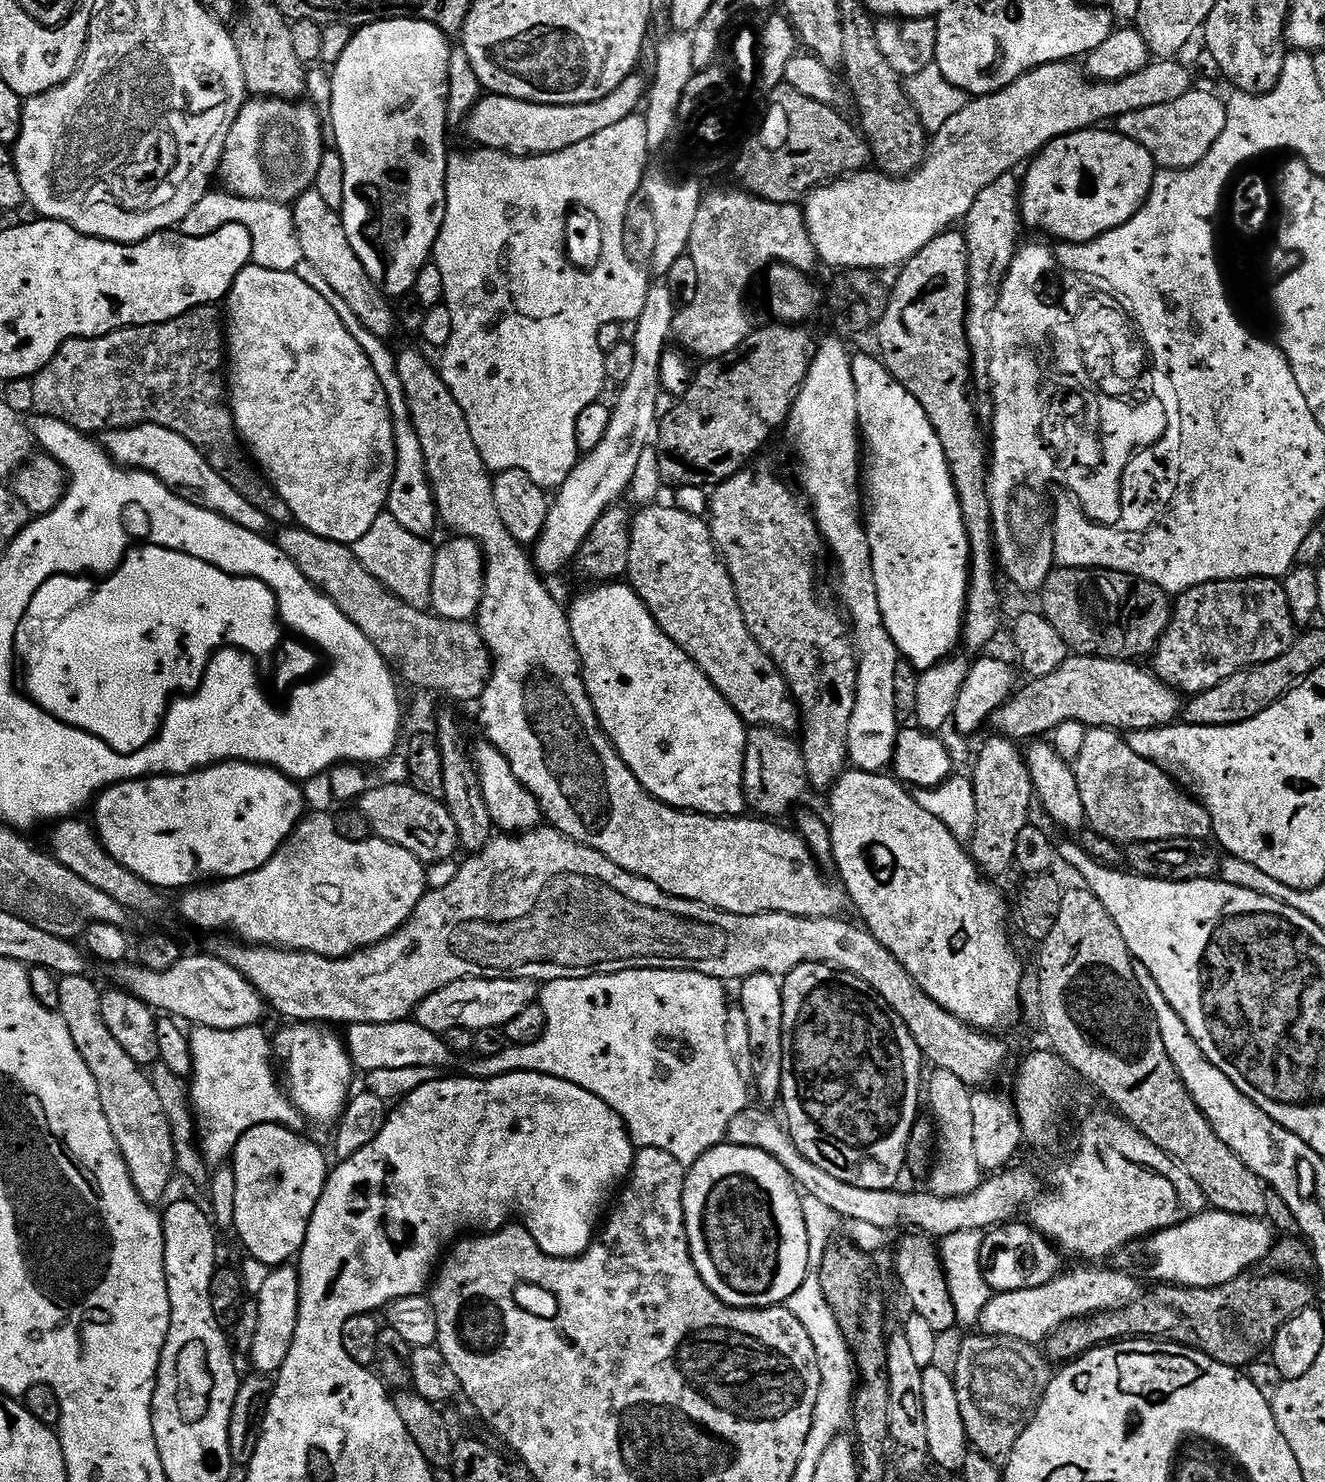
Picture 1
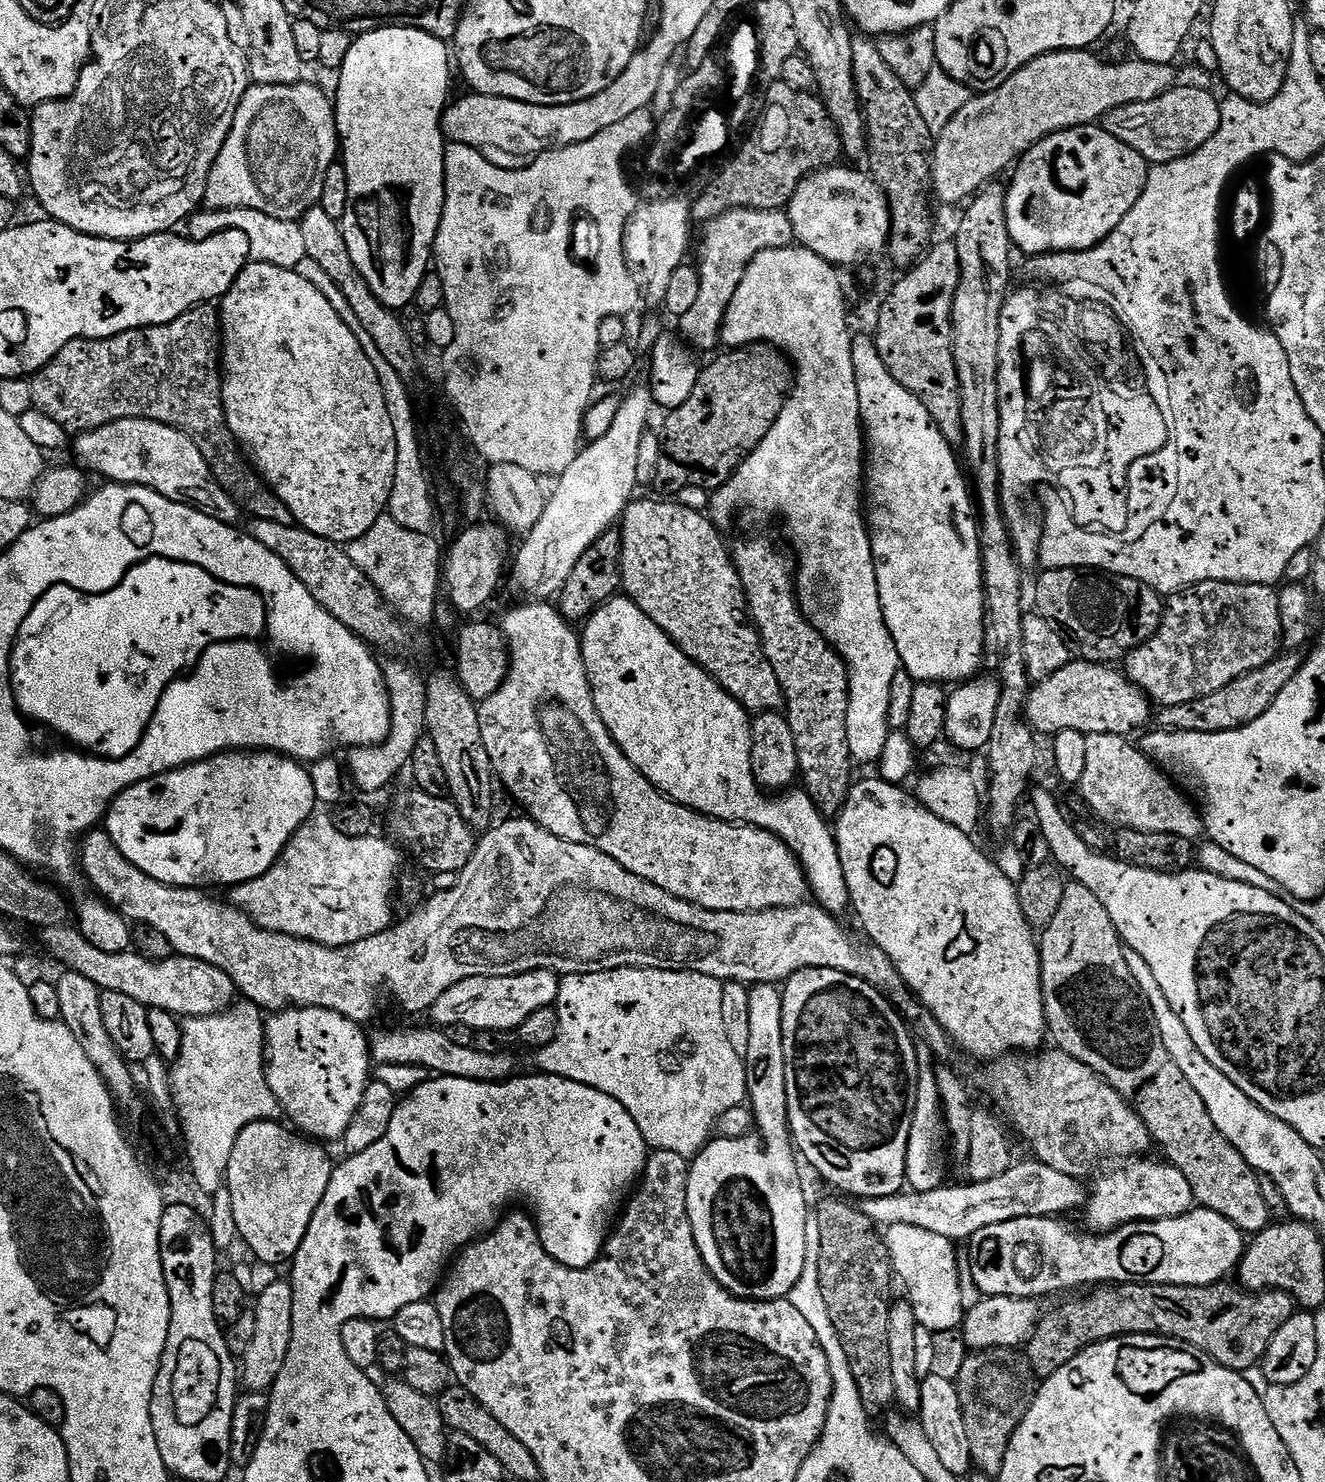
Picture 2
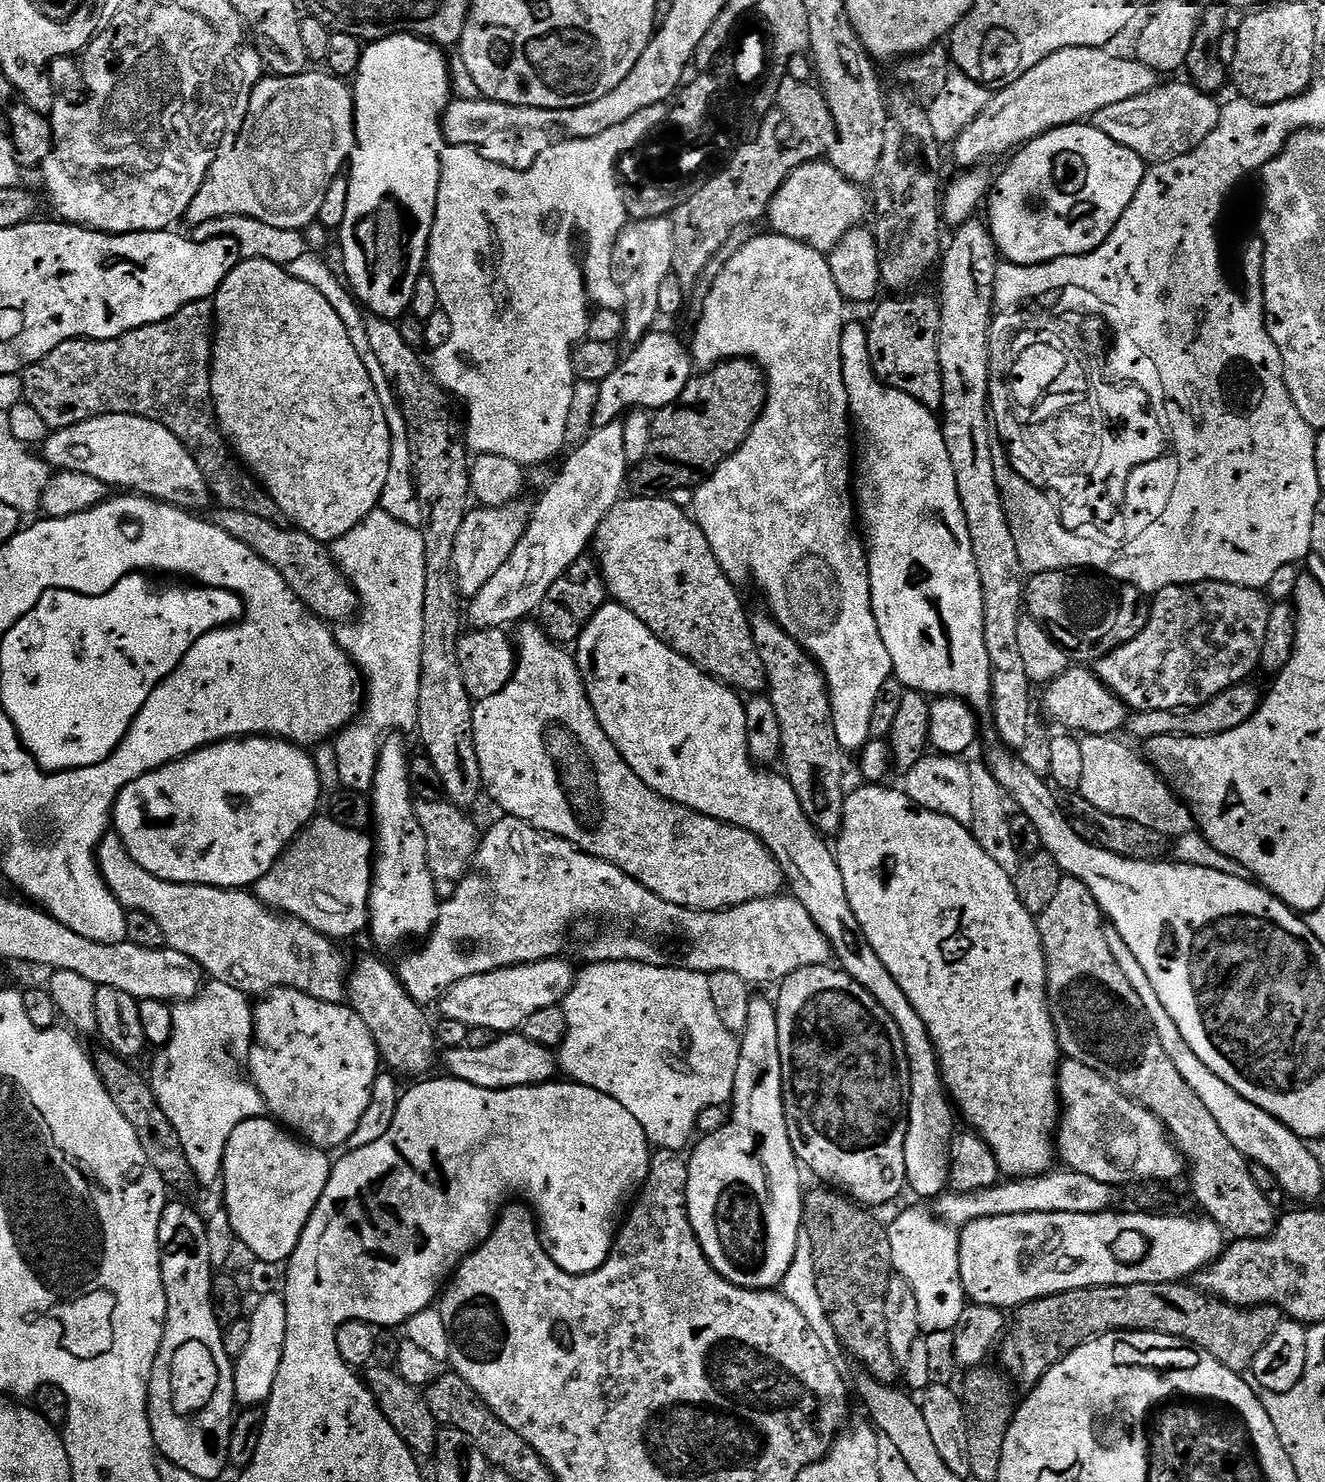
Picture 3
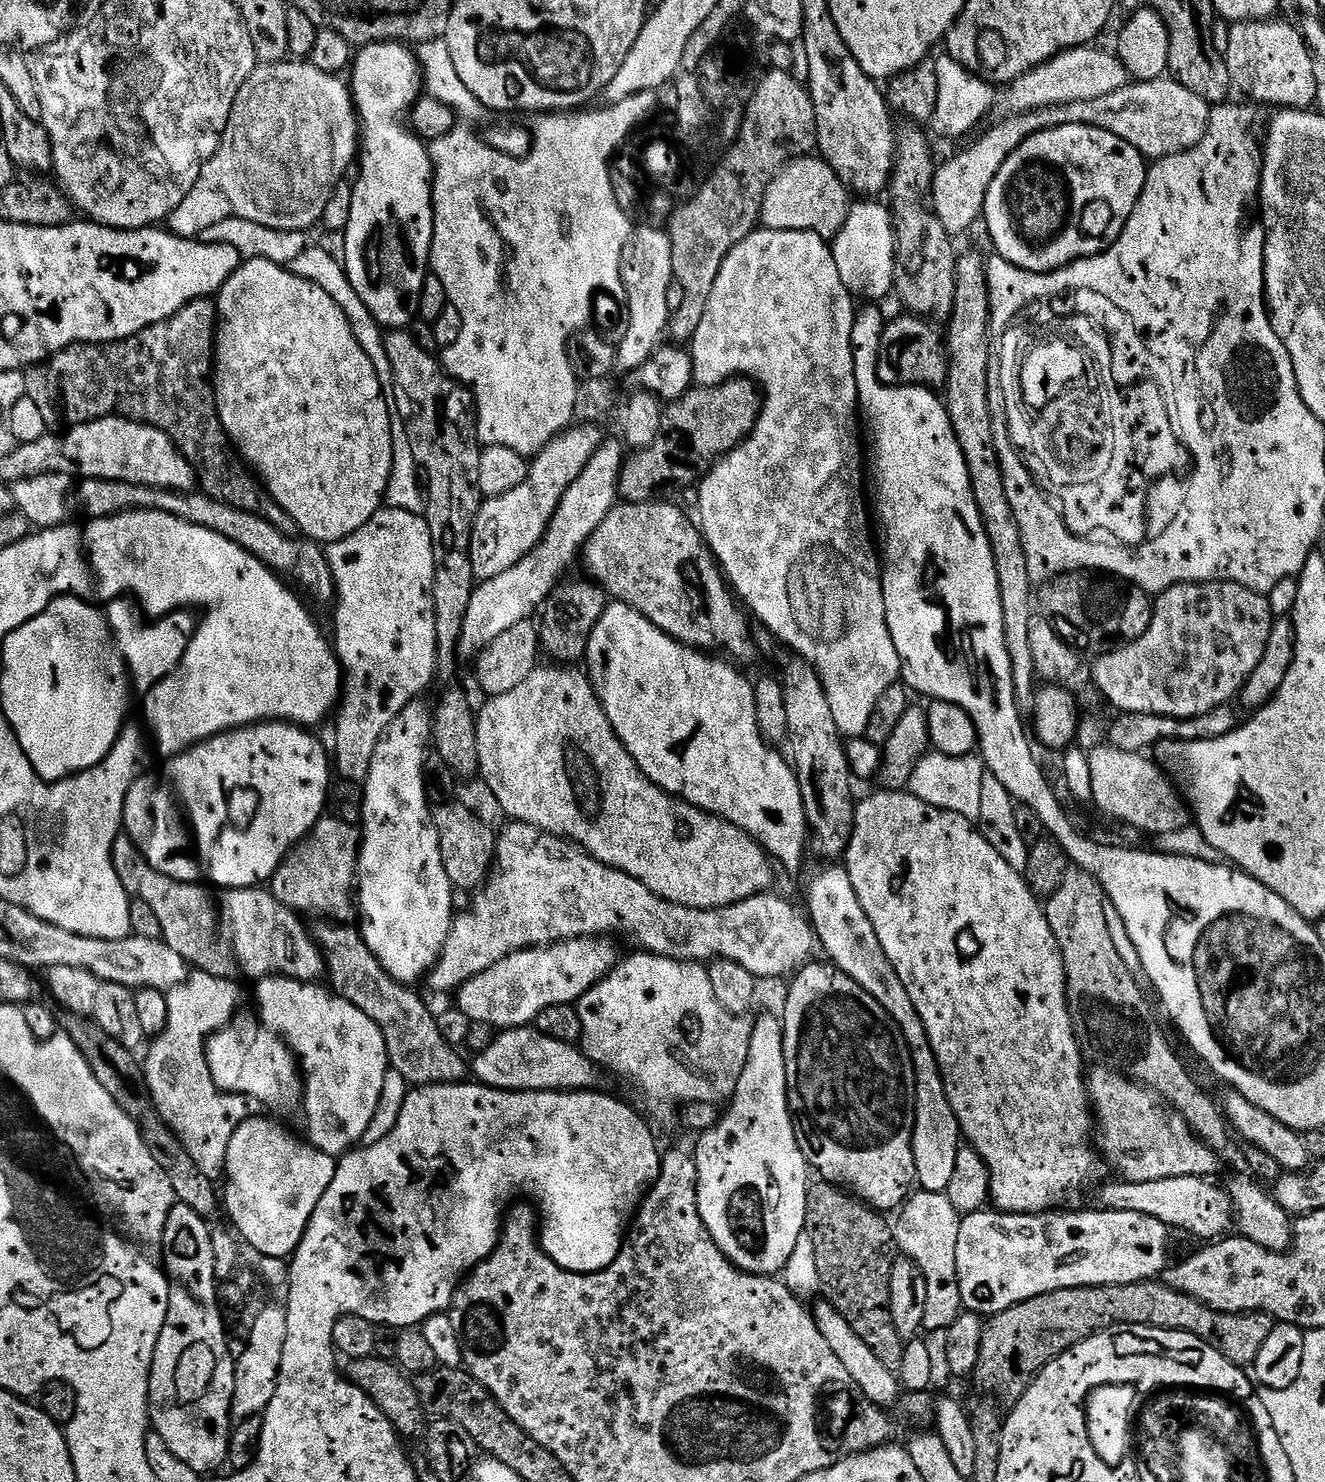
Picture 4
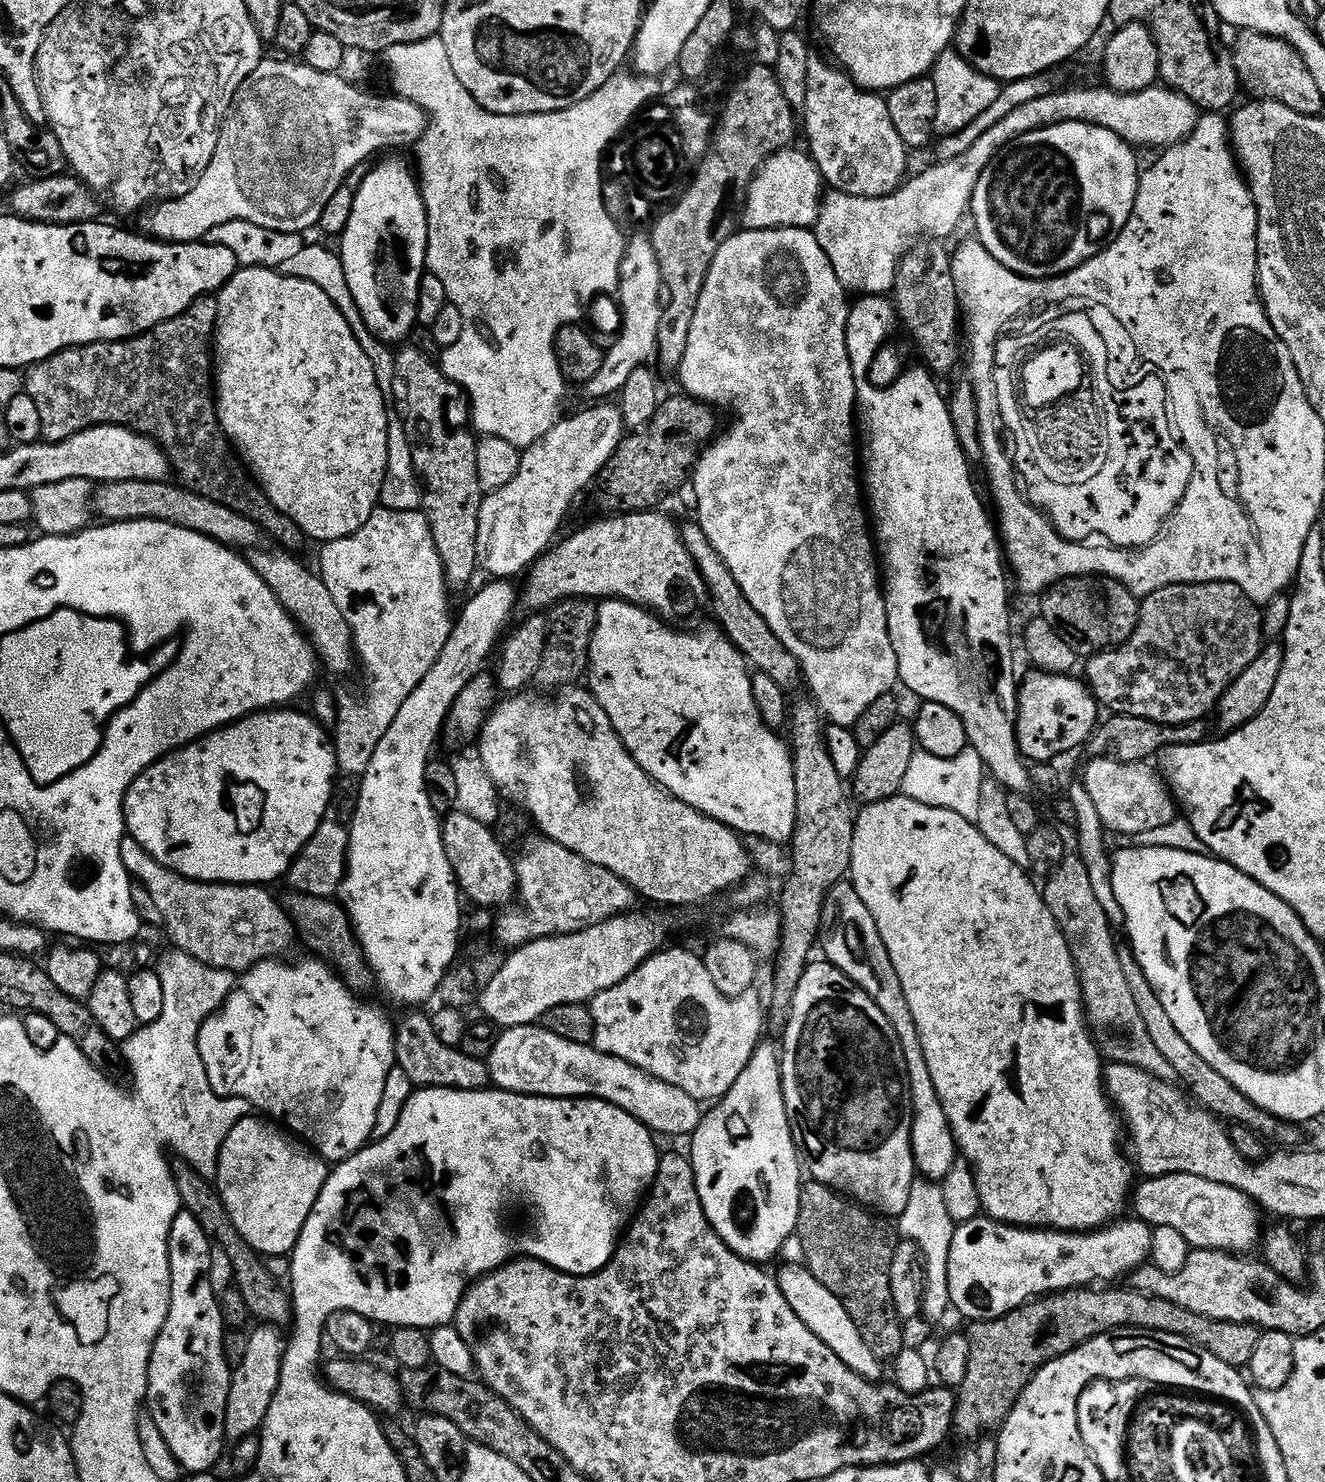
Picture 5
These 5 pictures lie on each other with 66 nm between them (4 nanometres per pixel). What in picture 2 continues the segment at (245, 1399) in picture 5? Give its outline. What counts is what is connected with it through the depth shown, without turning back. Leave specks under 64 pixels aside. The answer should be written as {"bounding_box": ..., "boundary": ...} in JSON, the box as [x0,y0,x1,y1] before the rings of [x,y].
{"bounding_box":[242,1278,294,1392],"boundary":[[[279,1278],[272,1286],[267,1287],[255,1297],[254,1311],[254,1338],[250,1342],[250,1350],[246,1350],[242,1357],[242,1384],[249,1392],[268,1392],[274,1386],[278,1374],[282,1374],[282,1366],[290,1350],[294,1318],[294,1294],[291,1283],[287,1279]]]}

